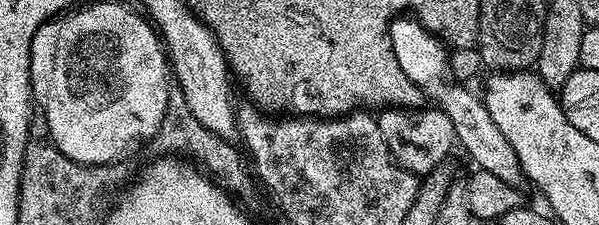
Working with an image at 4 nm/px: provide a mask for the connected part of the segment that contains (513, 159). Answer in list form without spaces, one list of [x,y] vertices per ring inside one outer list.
[[[397,16],[390,24],[390,44],[394,48],[394,60],[398,68],[417,86],[425,99],[433,98],[436,101],[433,103],[438,104],[446,116],[450,116],[459,149],[464,149],[476,161],[475,165],[479,169],[494,172],[494,176],[506,180],[506,184],[519,187],[525,181],[524,170],[518,164],[518,156],[514,156],[514,148],[510,148],[510,140],[506,140],[498,124],[490,120],[490,112],[484,106],[483,97],[454,80],[449,69],[449,51],[444,42],[428,31],[419,18]]]

